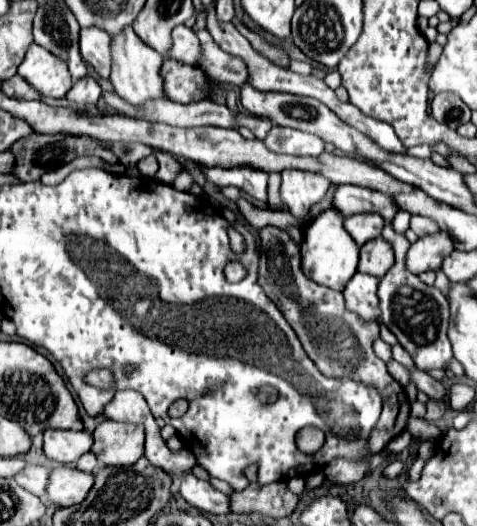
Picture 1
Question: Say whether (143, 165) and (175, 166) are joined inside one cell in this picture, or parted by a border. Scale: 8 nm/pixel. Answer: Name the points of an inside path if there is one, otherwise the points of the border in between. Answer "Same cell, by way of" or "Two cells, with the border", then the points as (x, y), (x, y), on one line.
Two cells, with the border (153, 154), (158, 161), (158, 171), (155, 175), (155, 178)

